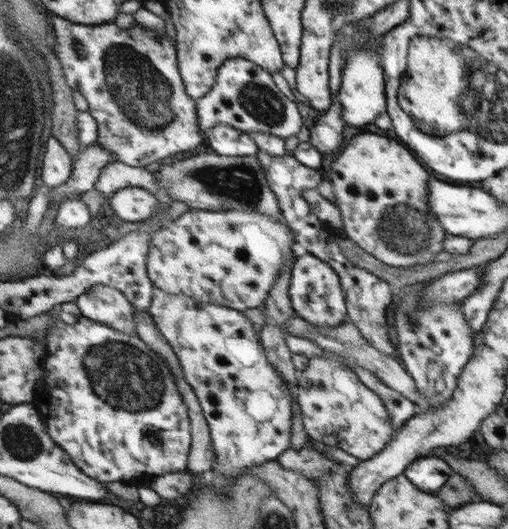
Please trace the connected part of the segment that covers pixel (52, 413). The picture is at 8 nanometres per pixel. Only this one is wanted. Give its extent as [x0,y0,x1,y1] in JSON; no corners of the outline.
[30,315,193,484]

